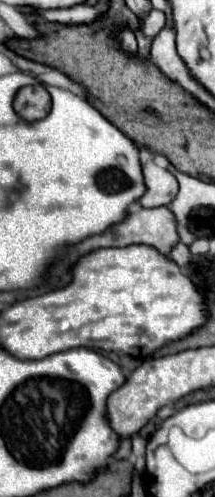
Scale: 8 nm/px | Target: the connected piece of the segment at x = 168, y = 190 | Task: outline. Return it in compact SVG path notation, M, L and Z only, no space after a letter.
M154 163L144 165L144 179L146 179L146 195L140 199L144 207L162 207L168 205L178 193L178 181L168 171Z

